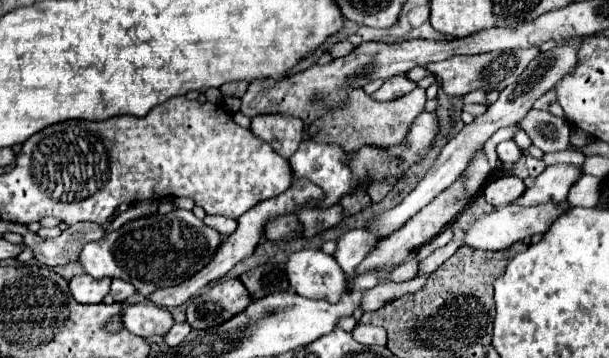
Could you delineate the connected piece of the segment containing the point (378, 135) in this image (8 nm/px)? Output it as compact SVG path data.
M415 88L409 94L401 96L399 100L391 102L377 102L371 96L367 96L363 90L351 90L349 102L343 110L335 110L331 114L325 114L315 124L309 126L309 138L313 142L335 142L343 146L347 152L357 152L361 146L379 146L389 148L395 144L401 144L411 122L423 112L425 108L425 90Z

